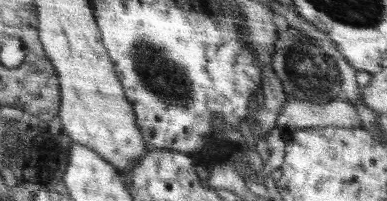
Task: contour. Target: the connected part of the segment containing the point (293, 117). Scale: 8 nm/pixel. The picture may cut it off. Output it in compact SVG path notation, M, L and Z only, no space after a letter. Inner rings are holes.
M343 96L324 104L310 104L298 98L286 97L286 104L277 117L277 129L300 129L300 127L361 127L356 109Z

